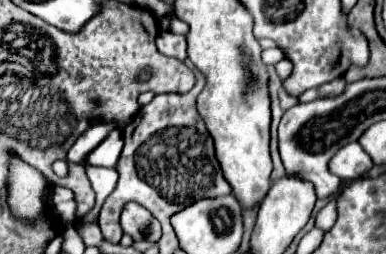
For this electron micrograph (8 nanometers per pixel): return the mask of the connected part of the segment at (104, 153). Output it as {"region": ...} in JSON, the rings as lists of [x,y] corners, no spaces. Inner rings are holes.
{"region":[[[112,129],[108,133],[108,137],[96,147],[92,149],[86,159],[84,165],[92,165],[92,167],[116,167],[120,151],[122,151],[122,133],[118,129]]]}

